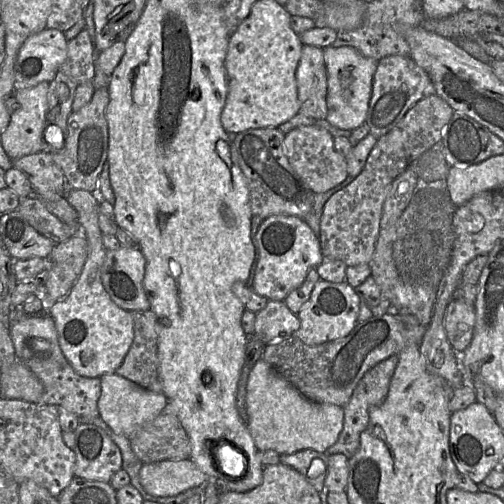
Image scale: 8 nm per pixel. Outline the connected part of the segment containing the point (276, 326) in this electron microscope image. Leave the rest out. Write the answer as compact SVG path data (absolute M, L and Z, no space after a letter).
M284 301L267 302L266 307L256 314L254 334L266 345L291 337L300 327L297 315L293 314Z

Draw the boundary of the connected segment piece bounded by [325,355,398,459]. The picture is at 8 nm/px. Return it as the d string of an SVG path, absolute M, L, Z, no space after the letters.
M393 355L378 363L364 374L349 402L343 407L343 429L337 441L325 452L327 455L341 453L345 455L347 459L350 459L355 455L360 446L360 435L369 424L370 407L381 405L386 399L397 363L398 356Z

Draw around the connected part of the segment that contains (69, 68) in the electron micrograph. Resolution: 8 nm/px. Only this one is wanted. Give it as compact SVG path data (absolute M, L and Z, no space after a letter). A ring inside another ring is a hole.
M84 28L67 43L67 58L60 71L78 84L93 80L95 76L95 58L97 52L90 35Z

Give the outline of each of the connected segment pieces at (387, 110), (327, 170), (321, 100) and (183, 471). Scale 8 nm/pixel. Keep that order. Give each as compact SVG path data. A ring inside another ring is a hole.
M390 55L378 61L365 123L377 140L391 131L421 99L436 95L429 75L411 57Z
M300 126L284 137L285 155L298 176L313 193L323 193L340 185L348 176L347 161L334 147L334 137L317 126Z
M303 45L296 82L299 113L310 118L326 119L327 70L322 48Z
M185 459L144 464L139 478L147 493L169 497L199 487L207 480L207 475L193 461Z

